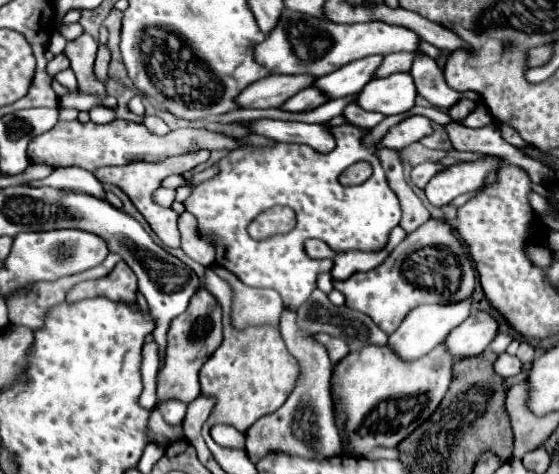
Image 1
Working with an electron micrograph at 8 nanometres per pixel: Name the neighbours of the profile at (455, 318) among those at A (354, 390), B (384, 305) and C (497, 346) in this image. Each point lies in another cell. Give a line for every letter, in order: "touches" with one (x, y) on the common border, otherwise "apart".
A: touches (413, 360)
B: touches (426, 304)
C: apart

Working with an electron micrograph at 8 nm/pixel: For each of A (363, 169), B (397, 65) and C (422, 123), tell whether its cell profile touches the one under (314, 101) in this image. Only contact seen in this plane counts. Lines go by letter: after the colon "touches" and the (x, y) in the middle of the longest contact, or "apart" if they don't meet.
A: apart
B: apart
C: apart

